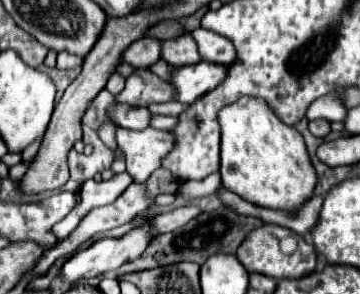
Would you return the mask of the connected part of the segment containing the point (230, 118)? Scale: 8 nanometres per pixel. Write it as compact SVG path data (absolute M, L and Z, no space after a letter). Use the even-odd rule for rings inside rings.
M242 97L224 107L218 117L222 127L222 185L248 203L296 213L312 197L318 181L302 135L278 121L270 107L254 97Z

